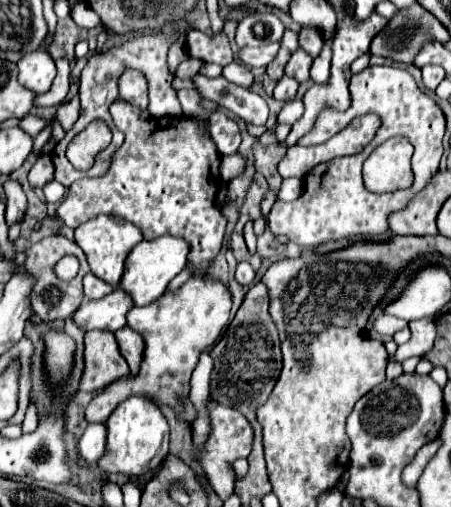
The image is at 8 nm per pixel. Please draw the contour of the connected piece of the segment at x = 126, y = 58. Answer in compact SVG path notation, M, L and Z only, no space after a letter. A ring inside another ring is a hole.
M176 23L170 33L166 33L166 31L158 31L158 33L136 33L132 39L128 39L128 41L124 41L124 43L120 43L120 45L114 45L114 47L110 47L106 53L98 53L98 55L94 55L94 57L88 59L86 67L82 69L82 77L80 77L80 117L78 117L78 121L74 123L74 127L72 127L70 131L66 131L66 137L64 137L62 141L58 141L58 145L56 145L54 151L52 151L52 161L54 161L54 167L56 167L56 171L54 171L54 179L56 179L56 181L60 181L64 187L70 187L70 185L72 185L76 179L80 179L80 177L98 177L98 175L104 175L104 171L108 169L110 157L112 157L114 151L124 143L124 141L122 141L124 135L112 125L112 119L110 119L110 113L108 113L110 103L118 97L118 83L116 83L116 81L118 81L118 77L120 77L120 73L122 73L124 67L140 69L140 71L146 75L146 79L148 79L148 89L150 89L150 115L152 115L154 119L164 119L164 117L182 115L180 101L178 101L178 97L176 97L176 91L172 89L174 73L172 73L170 67L168 67L168 49L170 49L176 41L180 41L190 29L192 29L192 27L188 27L188 25L182 27L182 23ZM94 119L102 119L102 121L110 127L110 131L112 131L114 137L112 137L112 143L110 143L104 151L98 153L94 167L92 167L90 171L82 173L82 171L78 171L78 169L74 169L74 165L68 161L68 157L66 157L66 147L68 147L68 143L70 143L82 129L86 129Z

